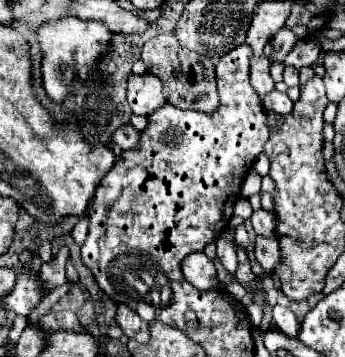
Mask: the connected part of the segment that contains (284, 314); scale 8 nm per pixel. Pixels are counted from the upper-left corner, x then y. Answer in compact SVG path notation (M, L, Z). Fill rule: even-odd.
M275 305L273 307L273 321L279 325L279 329L287 335L287 337L297 337L299 329L301 329L301 323L297 319L297 315L287 309L287 307L281 307L281 305Z

